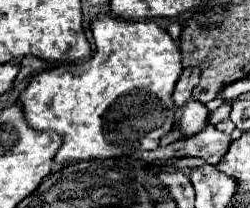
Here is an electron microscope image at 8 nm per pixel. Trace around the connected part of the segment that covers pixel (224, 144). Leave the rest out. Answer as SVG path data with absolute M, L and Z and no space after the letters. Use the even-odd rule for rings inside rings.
M213 125L199 131L195 137L185 141L175 141L167 147L159 147L155 151L139 151L131 153L131 157L147 157L147 161L173 159L173 157L201 157L211 165L217 165L231 145L231 137L217 131Z

